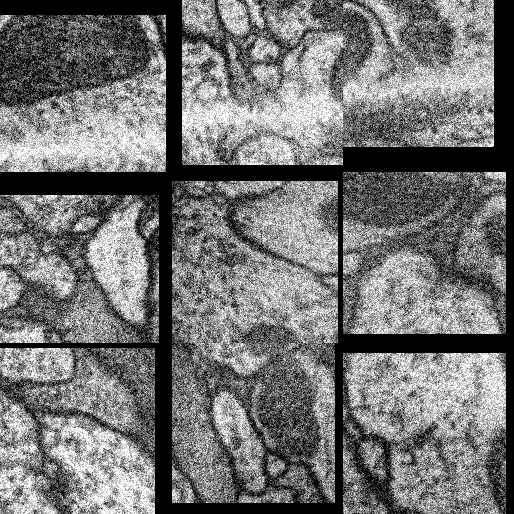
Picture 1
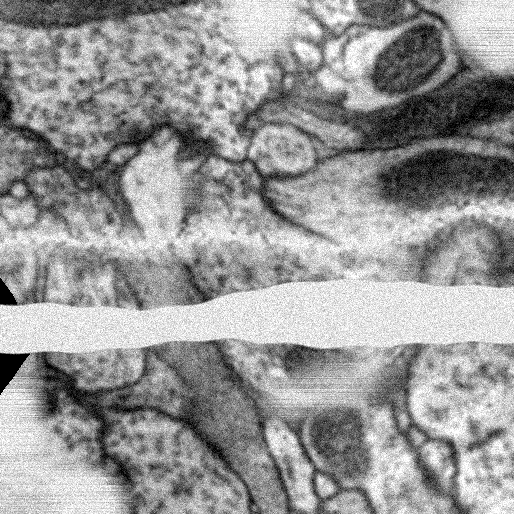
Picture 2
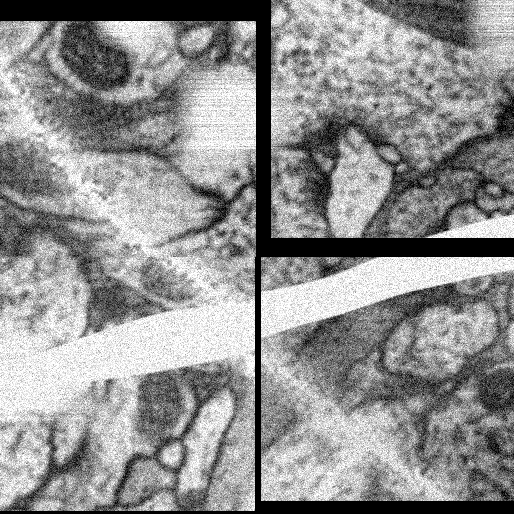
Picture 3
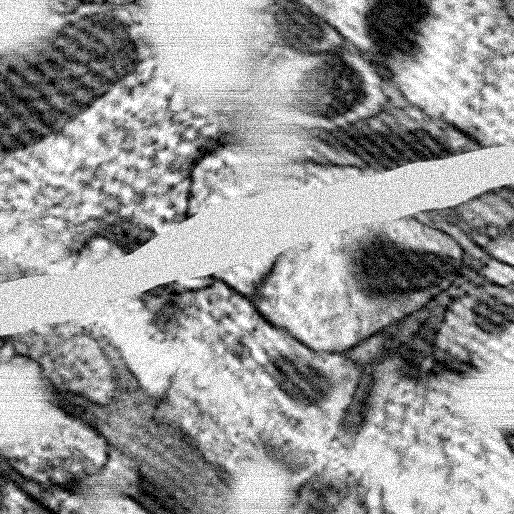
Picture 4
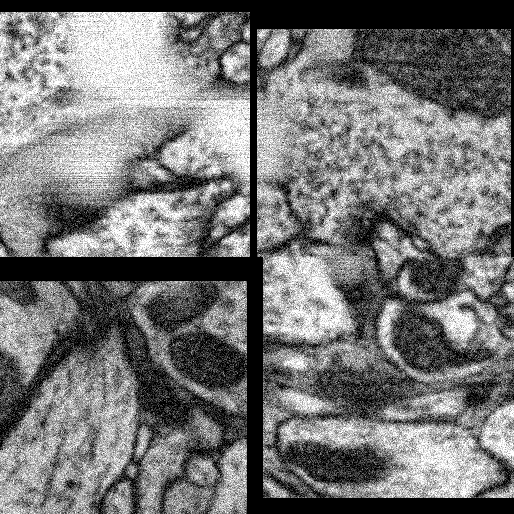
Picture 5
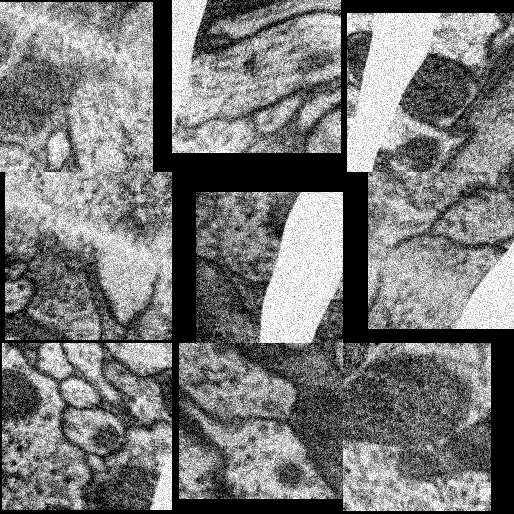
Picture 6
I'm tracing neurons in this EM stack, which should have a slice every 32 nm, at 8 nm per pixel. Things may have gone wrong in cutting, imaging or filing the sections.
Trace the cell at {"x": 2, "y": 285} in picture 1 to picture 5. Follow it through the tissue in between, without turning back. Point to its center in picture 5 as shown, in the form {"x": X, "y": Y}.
{"x": 240, "y": 64}

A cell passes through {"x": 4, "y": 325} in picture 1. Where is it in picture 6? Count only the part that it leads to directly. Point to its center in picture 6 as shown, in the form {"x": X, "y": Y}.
{"x": 232, "y": 388}

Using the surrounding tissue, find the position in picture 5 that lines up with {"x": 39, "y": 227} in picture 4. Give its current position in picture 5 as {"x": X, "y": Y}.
{"x": 434, "y": 197}

